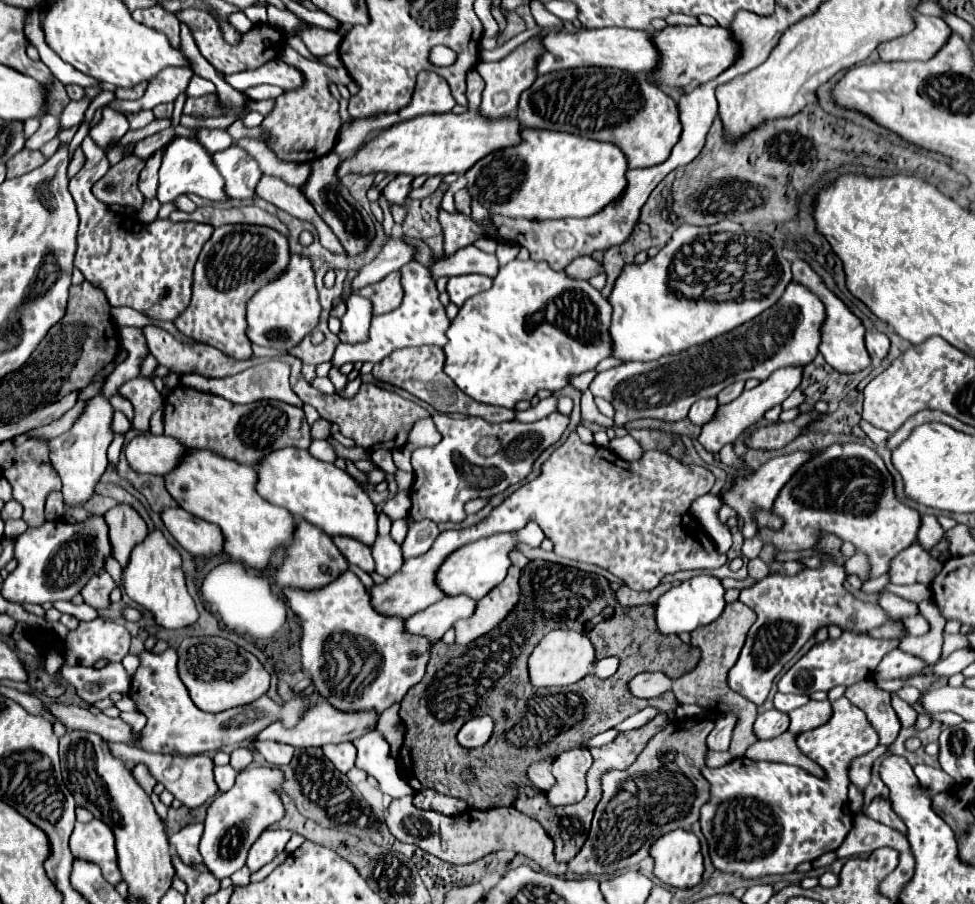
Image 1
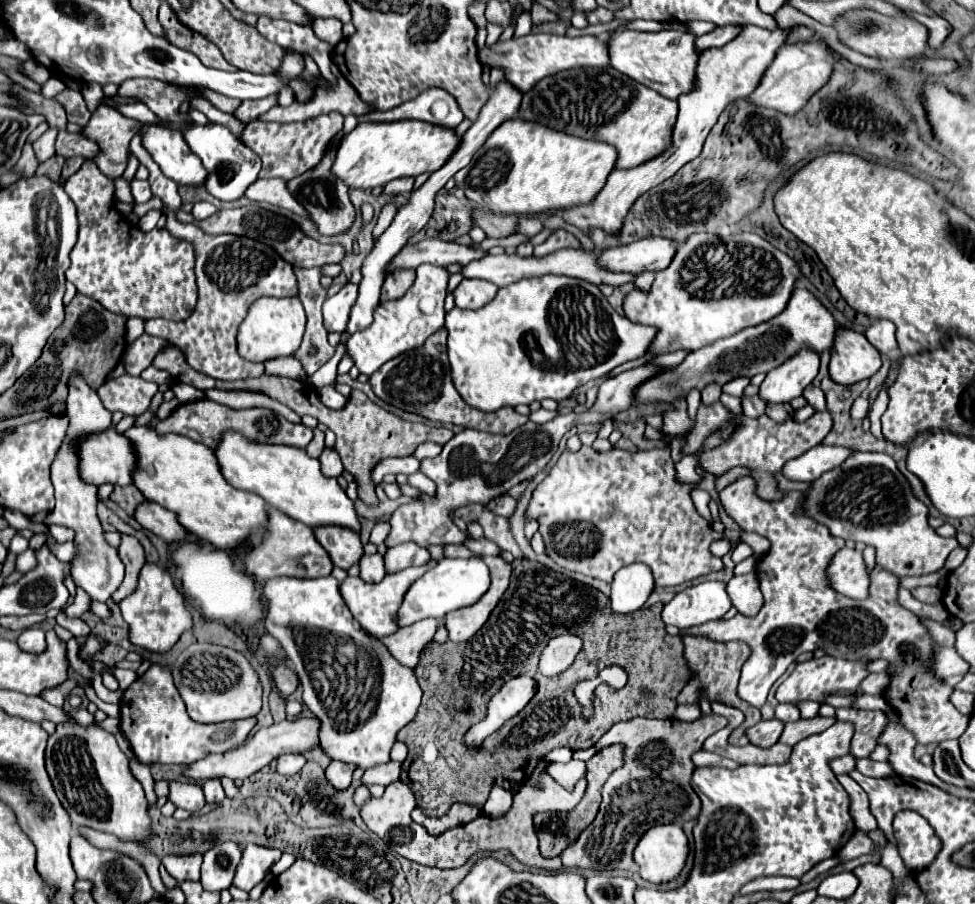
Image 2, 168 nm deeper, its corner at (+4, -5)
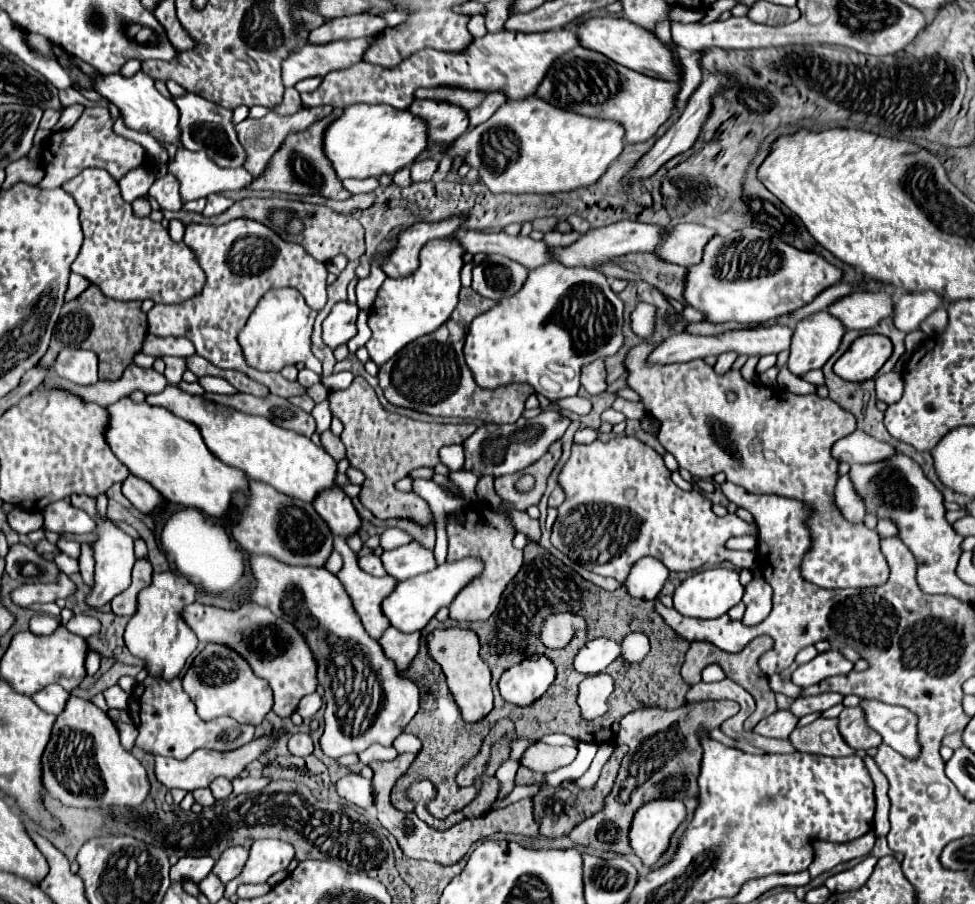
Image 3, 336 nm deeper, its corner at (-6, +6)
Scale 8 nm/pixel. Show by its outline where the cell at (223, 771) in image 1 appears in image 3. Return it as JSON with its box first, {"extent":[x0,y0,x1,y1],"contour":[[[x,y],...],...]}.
{"extent":[209,776,233,800],"contour":[[[223,776],[215,778],[215,780],[209,784],[209,788],[211,788],[211,792],[213,792],[213,796],[215,796],[217,800],[225,800],[225,798],[229,798],[229,796],[233,794],[231,780],[229,780],[229,778],[223,778]]]}

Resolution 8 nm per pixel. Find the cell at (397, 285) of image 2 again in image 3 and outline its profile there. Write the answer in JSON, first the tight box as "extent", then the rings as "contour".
{"extent":[383,220,457,278],"contour":[[[447,220],[447,224],[415,224],[407,228],[403,234],[399,234],[397,248],[383,270],[387,270],[389,278],[405,278],[413,274],[419,268],[421,248],[429,240],[439,238],[443,234],[451,234],[455,230],[457,228],[455,224],[451,224],[451,220]]]}

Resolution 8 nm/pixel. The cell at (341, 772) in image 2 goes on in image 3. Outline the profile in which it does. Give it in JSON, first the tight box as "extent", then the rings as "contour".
{"extent":[335,772,373,808],"contour":[[[349,772],[347,776],[339,778],[335,782],[335,788],[337,788],[337,794],[341,798],[345,798],[347,802],[357,804],[361,808],[365,808],[365,806],[369,806],[373,802],[373,796],[371,796],[371,780],[363,778],[357,772]]]}

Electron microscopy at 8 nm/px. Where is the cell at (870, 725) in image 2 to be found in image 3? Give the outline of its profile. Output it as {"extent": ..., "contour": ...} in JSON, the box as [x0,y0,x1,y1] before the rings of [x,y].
{"extent":[839,706,881,750],"contour":[[[861,706],[843,708],[839,716],[839,732],[855,750],[867,750],[881,744],[881,736],[867,726],[865,710]]]}

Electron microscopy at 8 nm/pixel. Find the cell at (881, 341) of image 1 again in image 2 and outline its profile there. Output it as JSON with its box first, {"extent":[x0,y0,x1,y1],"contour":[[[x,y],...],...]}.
{"extent":[867,319,897,353],"contour":[[[877,319],[871,323],[871,327],[867,329],[867,339],[873,347],[879,349],[879,353],[889,353],[893,349],[897,349],[897,341],[895,341],[895,325],[887,319]]]}

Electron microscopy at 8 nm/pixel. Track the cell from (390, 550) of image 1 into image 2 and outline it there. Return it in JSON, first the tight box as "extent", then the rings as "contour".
{"extent":[359,553,385,583],"contour":[[[379,553],[375,555],[365,555],[359,561],[359,577],[365,583],[381,583],[385,577],[385,565],[383,565],[383,557]]]}

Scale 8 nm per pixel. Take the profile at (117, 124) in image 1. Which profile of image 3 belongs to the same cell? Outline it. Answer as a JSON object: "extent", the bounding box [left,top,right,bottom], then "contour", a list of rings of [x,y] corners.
{"extent":[119,164,155,202],"contour":[[[141,164],[141,166],[129,170],[129,172],[119,180],[119,188],[121,188],[123,200],[125,200],[125,202],[133,202],[135,198],[145,196],[153,182],[155,182],[155,176],[153,176],[153,172],[151,172],[149,166]]]}

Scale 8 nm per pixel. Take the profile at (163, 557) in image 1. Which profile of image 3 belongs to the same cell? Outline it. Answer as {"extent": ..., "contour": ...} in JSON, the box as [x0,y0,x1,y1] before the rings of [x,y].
{"extent":[125,570,197,680],"contour":[[[167,570],[153,574],[153,582],[143,588],[137,596],[137,612],[131,616],[125,630],[125,644],[131,654],[145,660],[145,666],[151,676],[163,676],[171,680],[179,676],[185,666],[185,660],[197,648],[197,636],[191,632],[183,620],[183,608],[195,602],[197,588],[181,574]]]}

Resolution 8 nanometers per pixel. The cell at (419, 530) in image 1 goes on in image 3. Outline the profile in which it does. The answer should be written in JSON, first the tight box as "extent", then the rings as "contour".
{"extent":[381,542,437,580],"contour":[[[409,542],[395,550],[387,550],[381,554],[381,560],[387,568],[387,574],[395,576],[397,580],[409,580],[437,566],[433,550],[427,550],[419,542]]]}

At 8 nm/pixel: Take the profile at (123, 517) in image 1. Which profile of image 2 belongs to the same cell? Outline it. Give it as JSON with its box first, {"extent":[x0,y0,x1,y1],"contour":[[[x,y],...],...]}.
{"extent":[113,535,145,603],"contour":[[[123,535],[123,539],[121,539],[119,557],[125,565],[125,579],[123,579],[121,587],[113,593],[115,603],[121,603],[127,595],[131,595],[137,589],[137,575],[139,575],[141,567],[145,565],[143,547],[139,545],[139,541],[135,537],[129,537],[129,535]]]}

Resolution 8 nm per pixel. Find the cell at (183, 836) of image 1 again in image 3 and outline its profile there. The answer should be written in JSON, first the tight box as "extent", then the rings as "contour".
{"extent":[171,856,215,882],"contour":[[[183,856],[183,858],[179,858],[179,862],[175,866],[171,866],[171,880],[175,880],[175,882],[181,882],[181,880],[199,882],[211,872],[213,864],[215,864],[215,860],[211,856],[201,856],[201,858]]]}

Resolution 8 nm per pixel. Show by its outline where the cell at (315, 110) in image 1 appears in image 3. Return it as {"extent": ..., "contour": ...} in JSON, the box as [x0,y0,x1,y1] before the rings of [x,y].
{"extent":[235,106,333,176],"contour":[[[317,106],[317,108],[301,108],[297,114],[291,114],[291,116],[279,116],[279,114],[267,114],[263,118],[245,118],[243,122],[239,122],[235,128],[237,128],[237,136],[247,152],[247,164],[243,166],[247,172],[255,174],[255,176],[261,176],[269,164],[271,164],[271,158],[275,156],[275,152],[283,146],[285,138],[291,134],[291,132],[301,132],[301,130],[307,130],[311,124],[315,124],[317,120],[329,116],[333,112],[333,106]]]}

